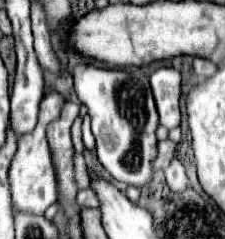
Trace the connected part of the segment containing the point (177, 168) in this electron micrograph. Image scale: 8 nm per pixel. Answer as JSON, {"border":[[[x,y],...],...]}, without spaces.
{"border":[[[178,157],[172,159],[172,163],[168,165],[168,169],[164,171],[166,173],[166,183],[172,191],[184,191],[186,185],[188,185],[188,177],[186,177],[186,171],[184,171],[184,165],[180,163]]]}

